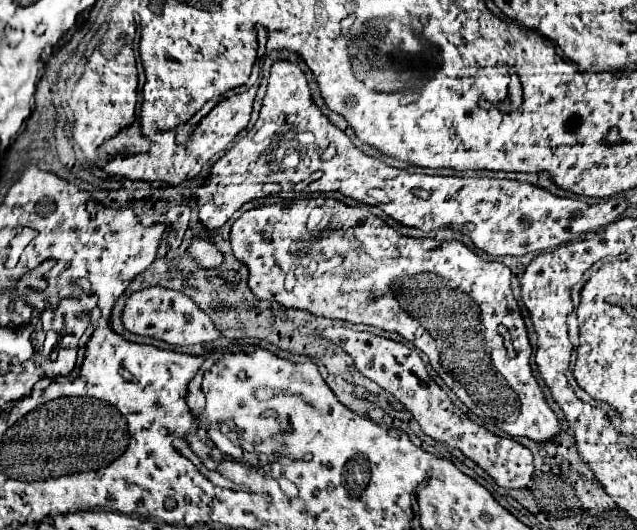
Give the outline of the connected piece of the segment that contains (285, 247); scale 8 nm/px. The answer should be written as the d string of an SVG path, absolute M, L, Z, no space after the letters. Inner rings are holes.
M301 199L291 207L263 205L245 211L233 223L229 241L233 255L249 269L247 287L255 297L275 301L281 307L303 309L317 317L375 325L399 333L429 357L431 367L469 411L483 423L495 425L511 437L549 441L563 431L563 423L545 403L543 391L529 369L531 345L511 291L511 271L503 263L483 261L459 241L449 243L397 235L393 227L371 215L365 207L347 207L339 201L337 207L333 207L331 199ZM313 207L329 207L329 223L309 231L307 221Z

